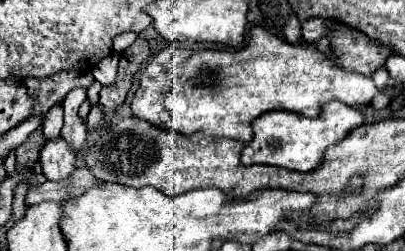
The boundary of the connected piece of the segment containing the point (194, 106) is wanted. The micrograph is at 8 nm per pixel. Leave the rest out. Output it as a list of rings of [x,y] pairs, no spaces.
[[[253,27],[249,45],[237,51],[163,49],[153,55],[141,75],[131,109],[135,117],[181,135],[203,131],[249,143],[253,139],[251,123],[267,111],[285,109],[317,117],[327,101],[363,105],[379,93],[371,77],[341,67],[331,49],[319,51],[315,41],[293,45],[263,27]]]

